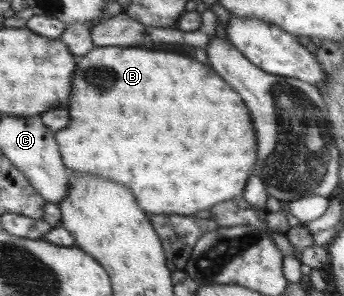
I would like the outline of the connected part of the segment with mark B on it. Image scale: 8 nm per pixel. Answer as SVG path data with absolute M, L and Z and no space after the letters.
M107 46L95 47L87 55L79 58L79 69L75 73L77 77L77 89L74 90L75 101L71 101L70 108L73 121L67 129L58 131L58 142L61 145L64 161L68 168L74 172L89 172L103 177L111 177L115 181L123 181L125 185L131 185L135 193L139 193L139 201L143 201L143 209L151 213L181 213L181 215L193 215L203 209L211 209L213 205L233 199L235 195L241 195L247 179L254 173L255 161L257 161L257 135L253 129L253 121L249 115L249 109L239 97L235 89L231 89L209 65L189 57L179 55L173 51L151 51L141 46Z

